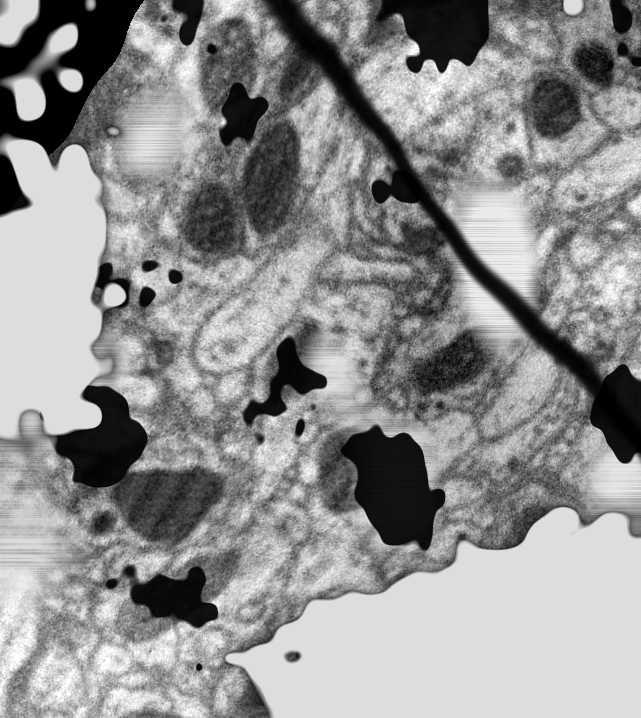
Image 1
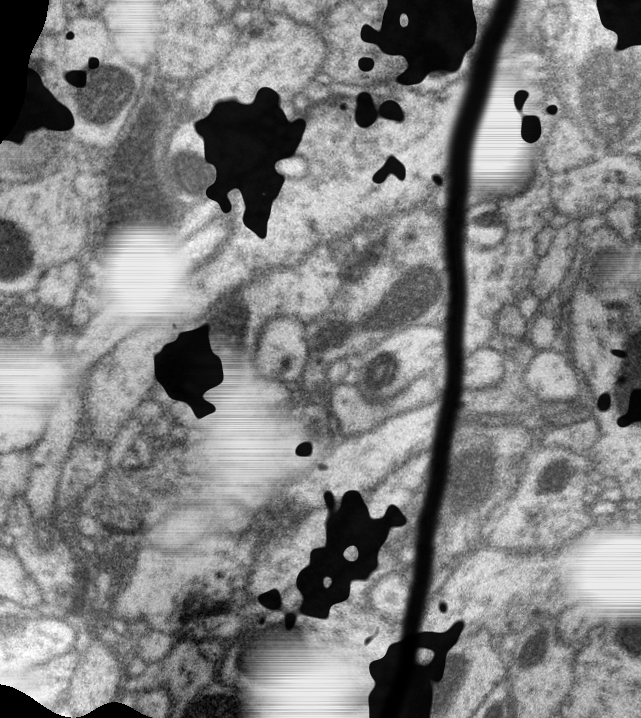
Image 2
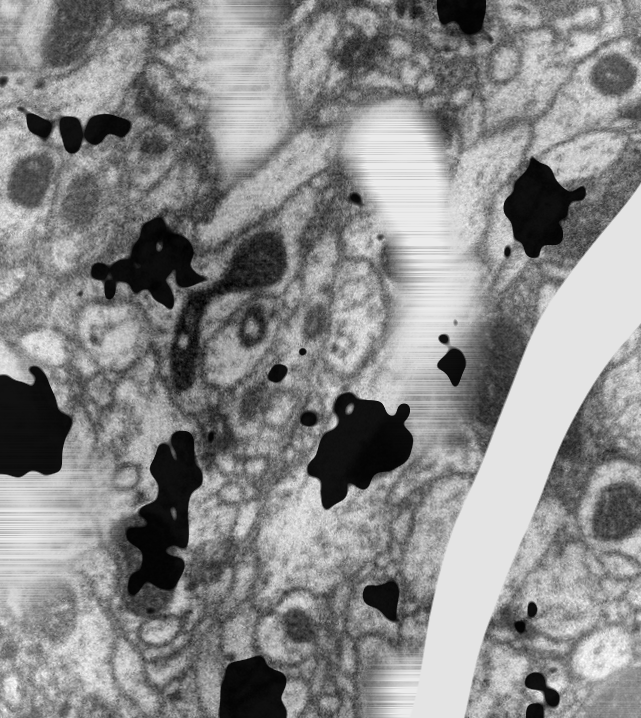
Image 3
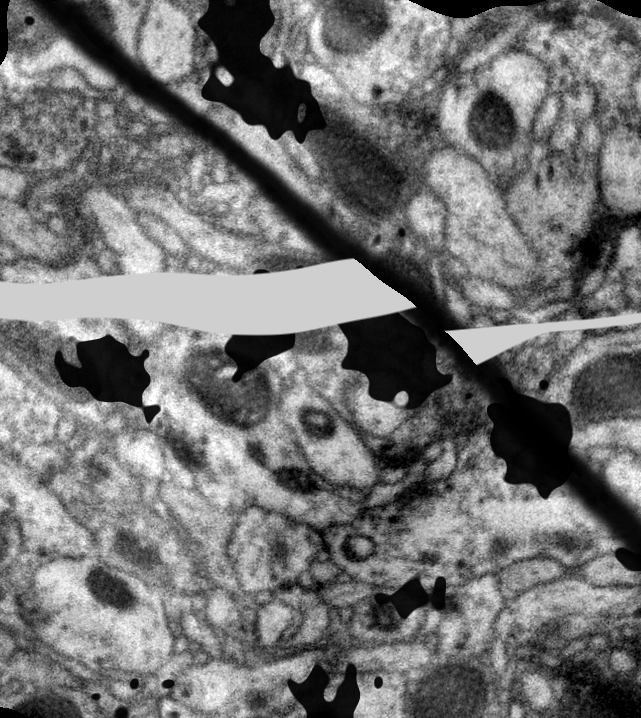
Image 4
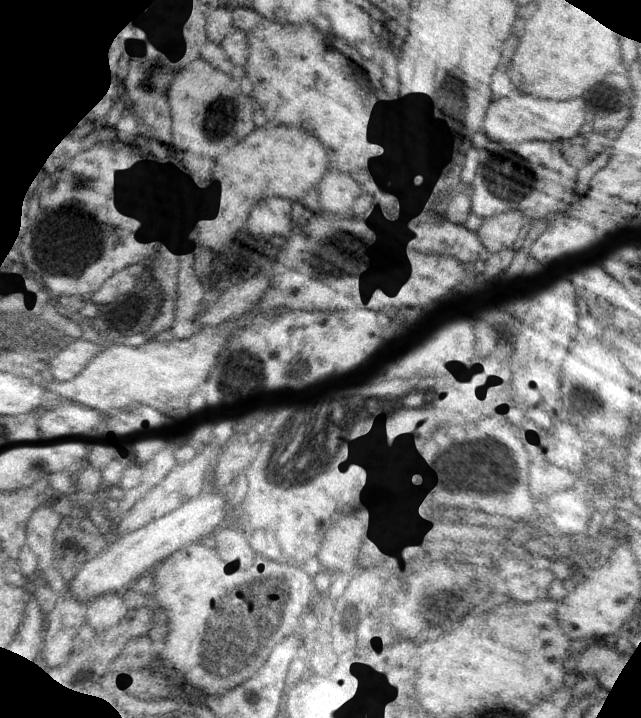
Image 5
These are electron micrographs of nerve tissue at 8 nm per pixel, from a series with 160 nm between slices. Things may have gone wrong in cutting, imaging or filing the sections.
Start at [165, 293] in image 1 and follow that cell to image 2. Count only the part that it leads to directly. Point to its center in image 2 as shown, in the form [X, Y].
[57, 288]

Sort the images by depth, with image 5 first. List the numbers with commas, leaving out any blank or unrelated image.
5, 4, 3, 2, 1

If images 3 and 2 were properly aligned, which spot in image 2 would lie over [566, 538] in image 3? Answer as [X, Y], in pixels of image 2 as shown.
[168, 88]

